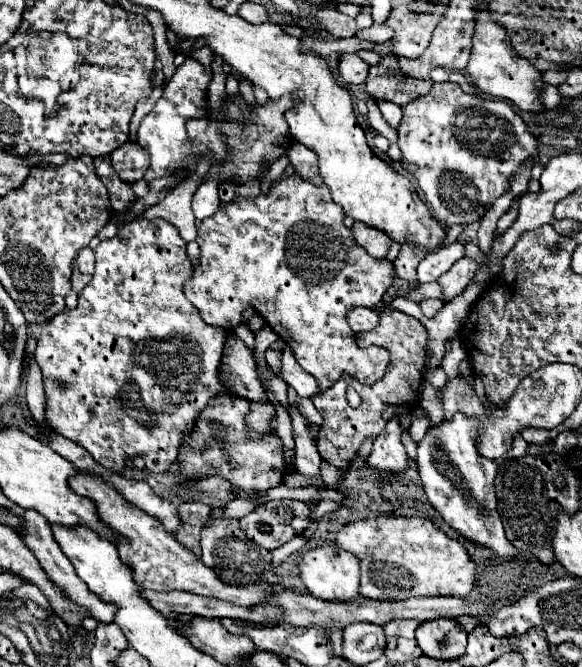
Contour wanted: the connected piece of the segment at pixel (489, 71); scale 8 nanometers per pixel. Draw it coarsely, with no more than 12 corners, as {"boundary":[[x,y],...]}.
{"boundary":[[478,8],[472,84],[512,100],[544,110],[540,72],[516,56],[510,36]]}

